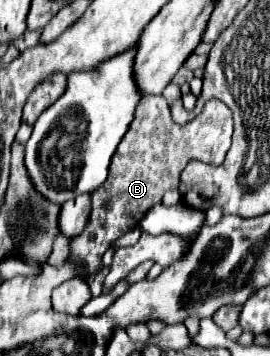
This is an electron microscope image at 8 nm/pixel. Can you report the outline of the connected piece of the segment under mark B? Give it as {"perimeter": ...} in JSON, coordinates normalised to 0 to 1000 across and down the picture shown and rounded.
{"perimeter":[[[537,267],[507,301],[500,340],[419,435],[389,520],[337,542],[337,610],[315,649],[263,671],[263,722],[315,733],[330,772],[359,767],[374,756],[374,722],[411,683],[441,660],[500,643],[537,598],[596,570],[619,531],[656,531],[663,486],[707,447],[819,463],[856,407],[856,374],[856,306],[833,306],[833,295],[804,278],[767,284],[715,340],[656,351],[633,334],[626,295],[604,267]]]}

